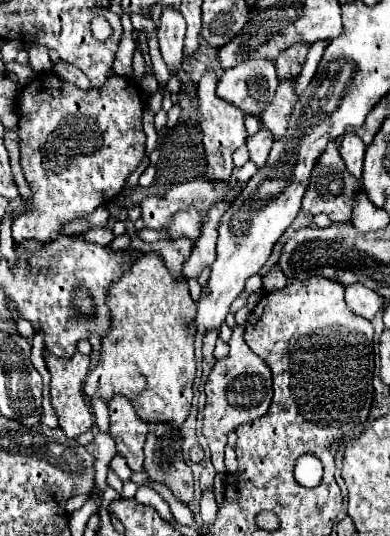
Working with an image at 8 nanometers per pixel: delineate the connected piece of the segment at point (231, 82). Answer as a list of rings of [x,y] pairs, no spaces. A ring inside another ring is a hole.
[[[249,60],[223,72],[217,82],[217,96],[237,106],[243,114],[259,116],[275,96],[279,80],[275,66],[267,60]]]

